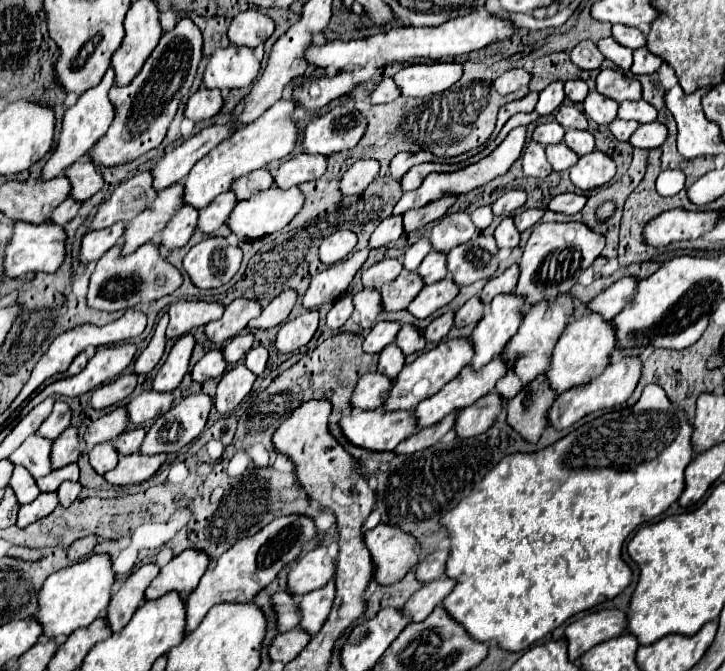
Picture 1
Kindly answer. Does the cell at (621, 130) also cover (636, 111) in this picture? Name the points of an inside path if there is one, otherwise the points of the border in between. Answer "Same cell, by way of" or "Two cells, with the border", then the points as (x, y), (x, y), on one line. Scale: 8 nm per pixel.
Two cells, with the border (617, 119), (636, 121), (639, 122), (641, 125)

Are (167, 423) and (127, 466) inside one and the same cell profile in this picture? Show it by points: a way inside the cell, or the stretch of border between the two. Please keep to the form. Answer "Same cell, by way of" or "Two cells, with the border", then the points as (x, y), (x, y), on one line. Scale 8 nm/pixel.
Two cells, with the border (139, 452), (140, 454), (150, 456), (161, 453), (167, 455)

